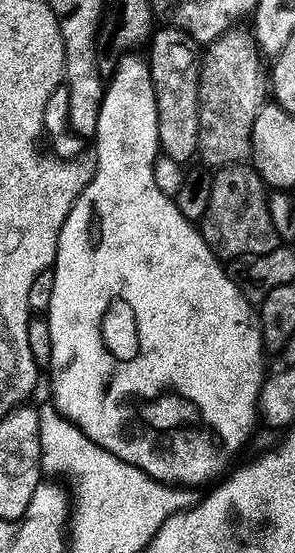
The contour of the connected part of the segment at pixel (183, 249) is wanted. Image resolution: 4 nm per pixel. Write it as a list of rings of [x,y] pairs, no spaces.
[[[140,65],[136,75],[116,75],[112,80],[107,80],[102,105],[98,109],[94,142],[96,172],[74,201],[62,225],[56,246],[56,261],[51,268],[54,273],[54,293],[50,296],[50,305],[46,312],[52,342],[51,402],[65,419],[70,420],[86,437],[90,437],[90,441],[114,453],[114,457],[142,469],[160,483],[196,489],[199,488],[199,483],[211,484],[229,470],[228,451],[238,450],[247,441],[252,426],[258,423],[260,384],[266,375],[266,352],[264,338],[260,336],[260,321],[253,304],[238,289],[238,285],[234,285],[225,264],[206,245],[193,220],[182,217],[175,202],[166,193],[162,193],[158,185],[154,185],[154,161],[160,151],[160,142],[154,85],[147,66]]]

